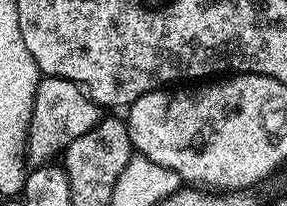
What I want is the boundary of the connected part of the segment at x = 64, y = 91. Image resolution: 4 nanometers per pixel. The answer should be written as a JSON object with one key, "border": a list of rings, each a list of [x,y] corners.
{"border":[[[42,76],[32,106],[30,137],[26,139],[27,161],[34,166],[57,161],[66,148],[76,142],[76,138],[80,138],[80,134],[88,134],[88,130],[92,130],[92,126],[96,126],[103,116],[104,112],[99,104],[78,85],[64,78]]]}

